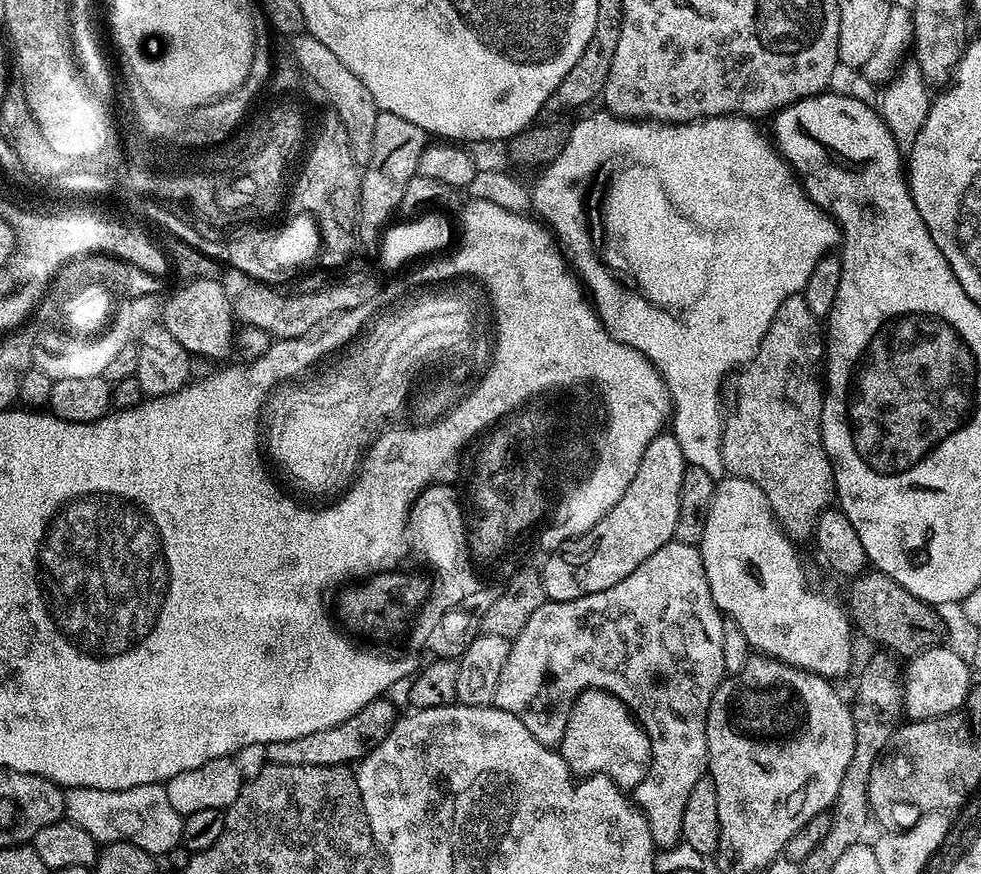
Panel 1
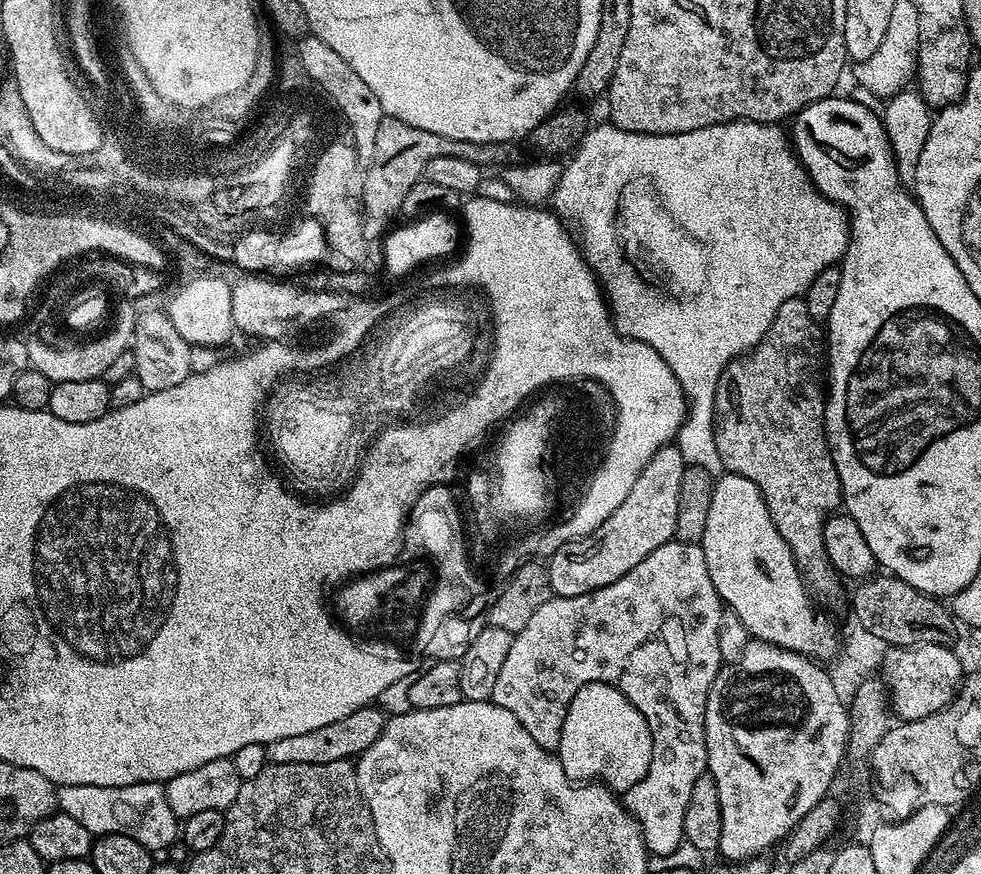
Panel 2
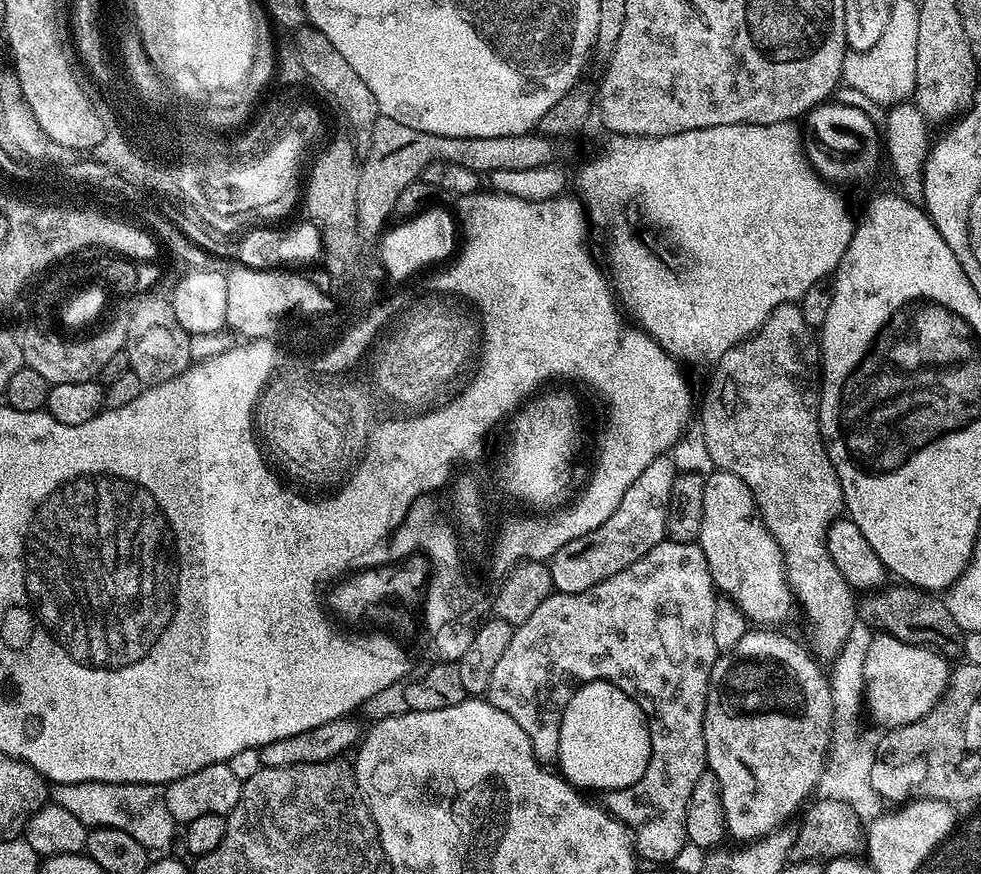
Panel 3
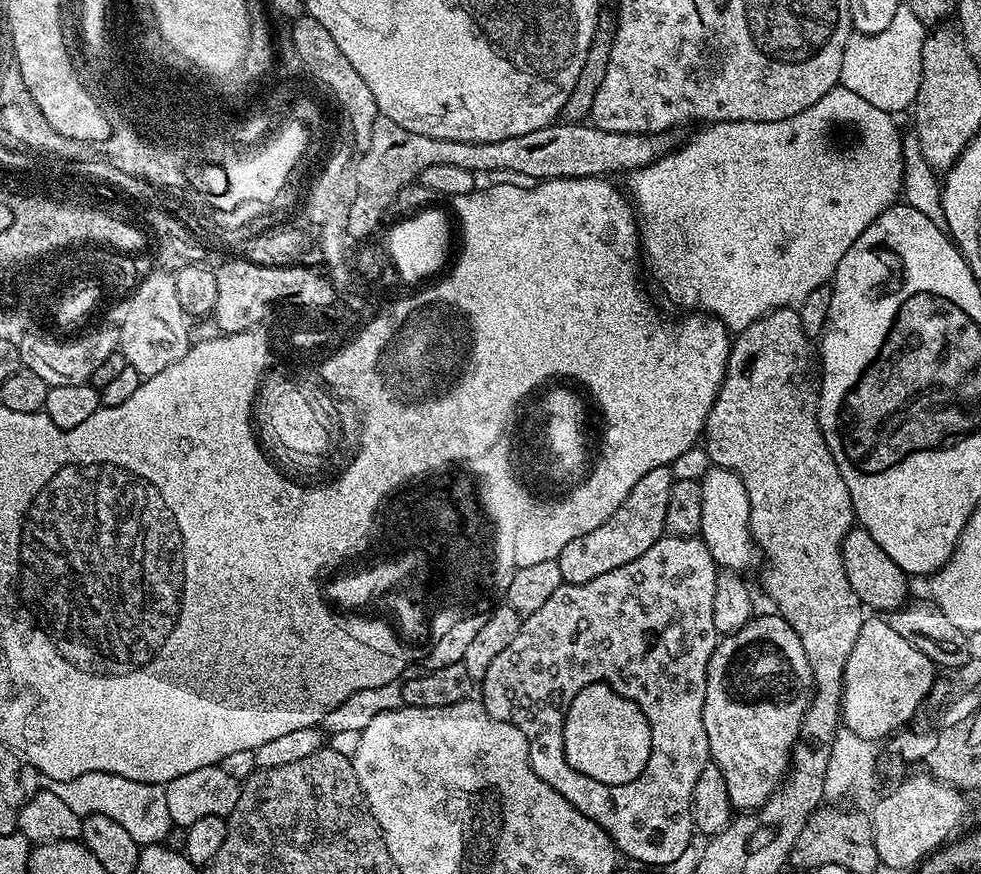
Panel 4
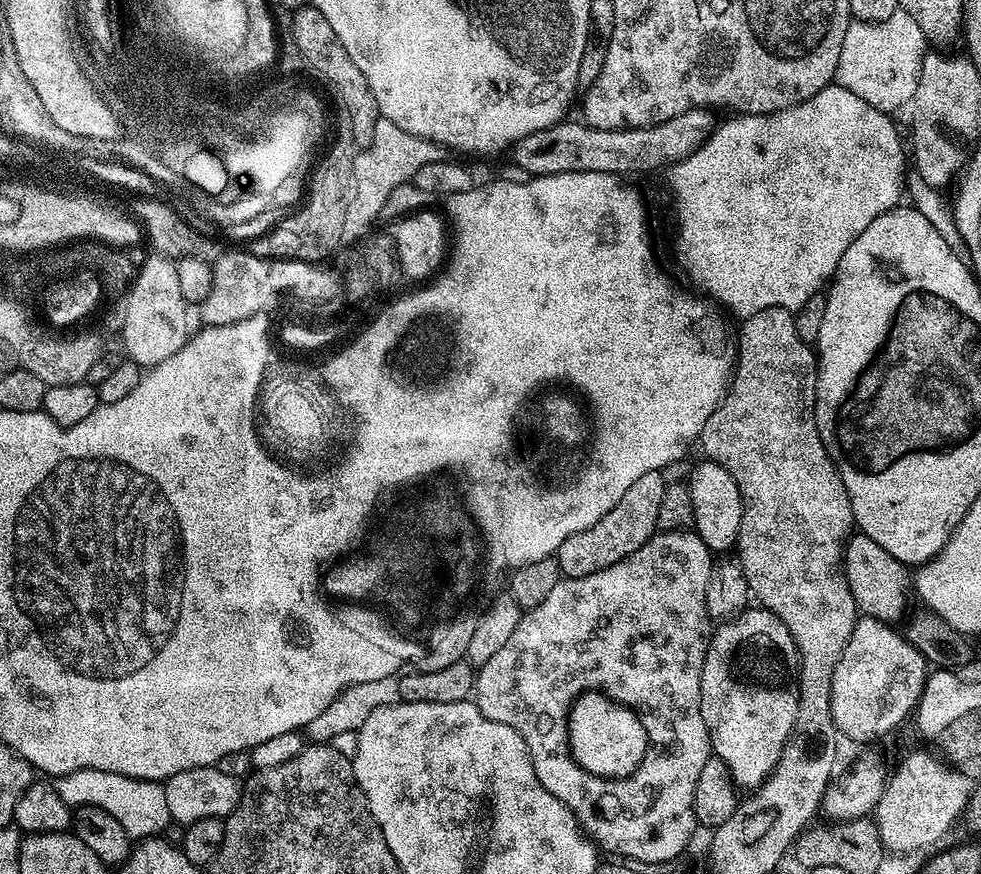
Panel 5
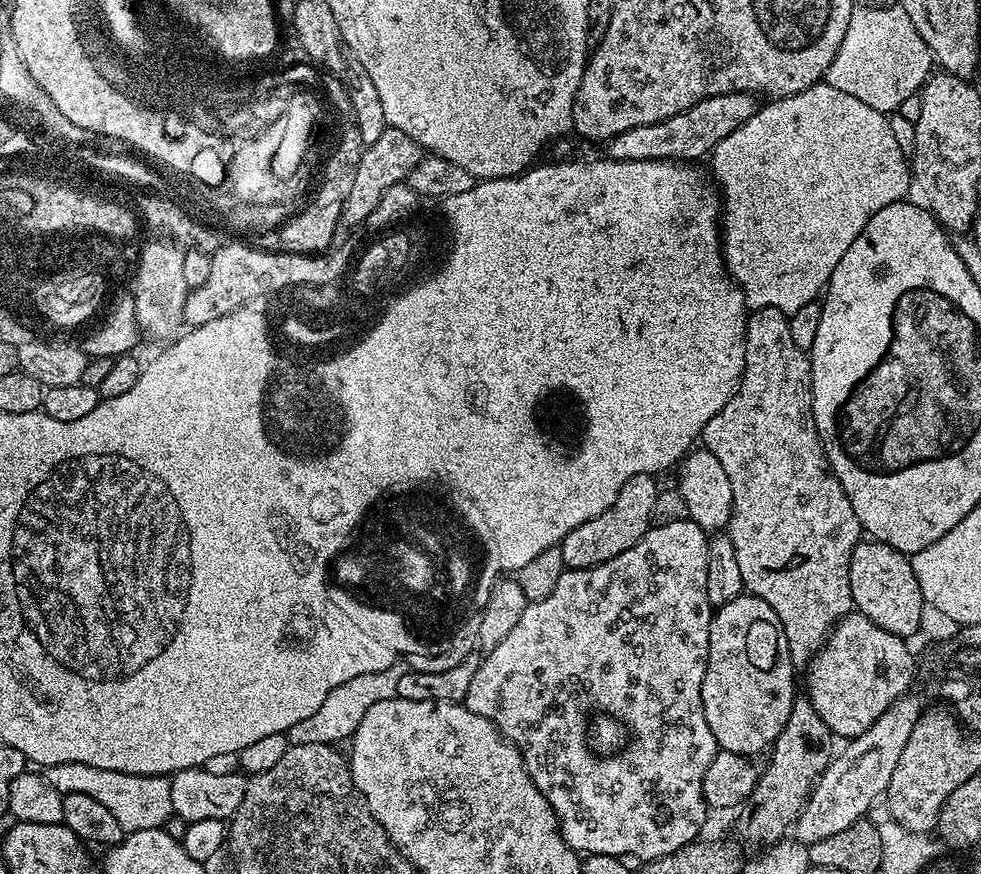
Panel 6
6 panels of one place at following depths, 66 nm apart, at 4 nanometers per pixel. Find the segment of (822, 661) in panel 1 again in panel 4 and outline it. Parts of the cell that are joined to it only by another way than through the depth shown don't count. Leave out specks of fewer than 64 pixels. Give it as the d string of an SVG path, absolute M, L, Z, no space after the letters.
M709 467L699 479L702 492L702 522L699 539L710 550L721 569L734 573L743 573L743 568L751 566L751 536L748 530L750 518L750 502L746 498L746 486L742 486L742 478L728 468Z

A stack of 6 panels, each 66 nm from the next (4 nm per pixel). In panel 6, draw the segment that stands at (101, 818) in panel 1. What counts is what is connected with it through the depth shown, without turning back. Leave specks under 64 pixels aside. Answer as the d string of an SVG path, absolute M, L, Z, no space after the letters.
M62 762L58 766L44 768L42 775L46 783L61 794L90 794L90 798L102 802L102 806L114 814L118 826L122 826L125 833L163 828L174 814L170 796L172 782L168 776L126 774L118 770L86 766L82 762Z

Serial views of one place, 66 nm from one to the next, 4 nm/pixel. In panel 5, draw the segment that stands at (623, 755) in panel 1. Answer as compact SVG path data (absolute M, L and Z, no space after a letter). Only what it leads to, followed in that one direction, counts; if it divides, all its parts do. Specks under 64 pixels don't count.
M593 690L579 697L568 718L572 756L586 771L608 779L623 779L640 765L648 748L648 735L632 709Z

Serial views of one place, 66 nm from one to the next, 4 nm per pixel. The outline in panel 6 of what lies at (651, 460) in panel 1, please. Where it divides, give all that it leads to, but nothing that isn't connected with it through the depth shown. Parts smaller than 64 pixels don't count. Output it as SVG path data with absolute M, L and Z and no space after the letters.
M634 474L622 490L618 490L618 498L598 514L598 518L590 518L590 522L582 522L582 526L574 526L566 538L562 538L559 548L562 550L565 569L593 568L602 562L610 562L610 558L618 558L625 550L630 550L634 542L638 542L648 533L654 524L654 502L658 491L657 477L653 474Z

